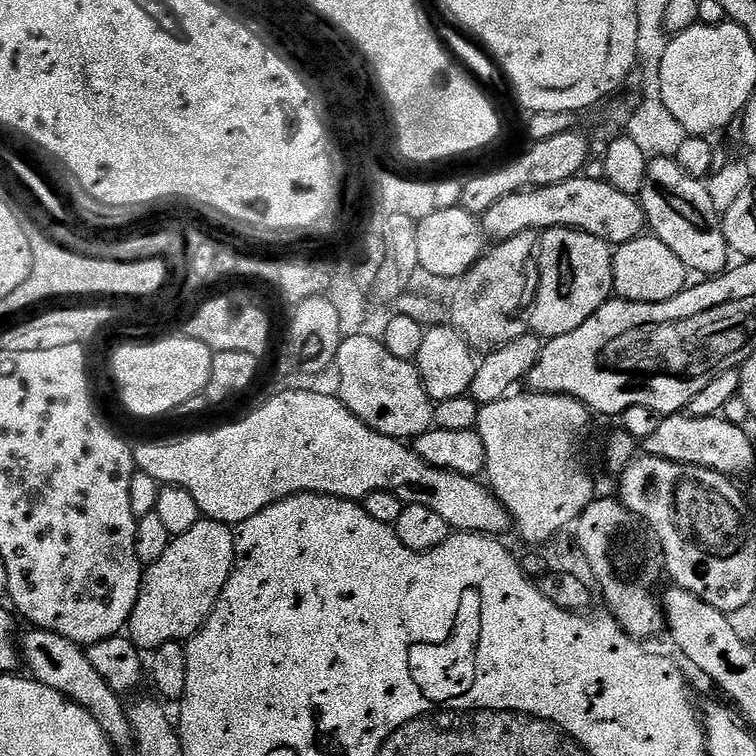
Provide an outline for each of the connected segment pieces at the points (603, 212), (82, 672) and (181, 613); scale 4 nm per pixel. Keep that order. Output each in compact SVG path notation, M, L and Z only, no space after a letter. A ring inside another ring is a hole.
M588 174L572 177L545 188L530 188L522 192L515 192L498 202L494 206L485 208L482 213L482 227L489 237L496 236L497 241L514 238L514 234L523 232L543 233L549 228L575 228L577 232L585 232L594 238L604 241L609 246L619 246L635 240L645 231L646 221L641 201L630 194L622 194L622 190L614 190L607 180L597 178L591 180Z
M28 630L32 632L23 633L22 636L22 660L28 663L27 671L31 679L39 684L50 686L58 690L63 696L68 697L78 706L82 706L102 726L102 730L109 740L119 742L119 740L132 740L132 728L128 725L128 713L125 701L109 686L106 678L90 666L90 658L87 651L81 645L70 642L62 638L56 632L46 632L43 630Z
M202 518L194 530L175 537L158 562L143 569L138 602L126 625L137 648L155 650L166 642L187 642L204 627L236 567L236 534L229 525Z

